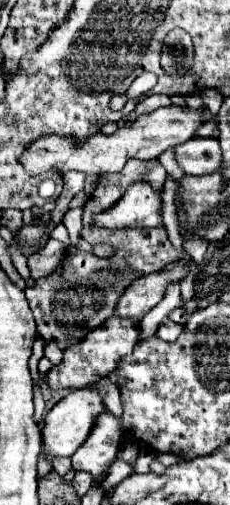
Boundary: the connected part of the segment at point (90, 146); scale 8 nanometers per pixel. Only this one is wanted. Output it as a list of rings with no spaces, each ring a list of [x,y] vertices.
[[[166,106],[158,108],[154,112],[138,116],[130,126],[118,128],[112,136],[96,134],[82,146],[76,146],[68,138],[62,136],[46,136],[38,142],[32,142],[26,154],[22,154],[22,164],[28,174],[42,174],[48,170],[56,170],[60,174],[68,170],[80,170],[84,174],[106,174],[106,172],[122,172],[128,158],[140,158],[150,160],[158,158],[164,150],[174,148],[198,132],[198,128],[204,124],[202,118],[206,114],[206,108],[188,108],[188,106]]]

